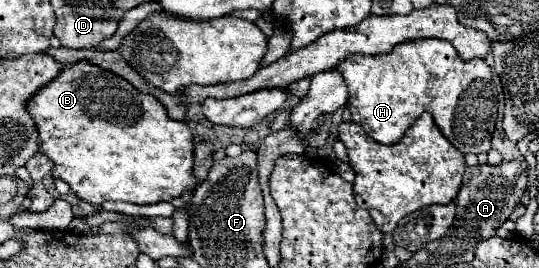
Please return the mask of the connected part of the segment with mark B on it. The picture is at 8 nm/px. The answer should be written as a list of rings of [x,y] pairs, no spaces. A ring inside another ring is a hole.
[[[88,61],[66,67],[48,87],[40,89],[34,99],[30,99],[28,111],[32,119],[36,119],[40,149],[56,165],[52,175],[64,179],[72,187],[74,195],[92,205],[102,205],[104,201],[150,205],[172,201],[196,189],[198,179],[192,175],[194,143],[186,121],[170,119],[166,107],[156,97],[140,93],[132,83],[114,73],[108,73]]]

